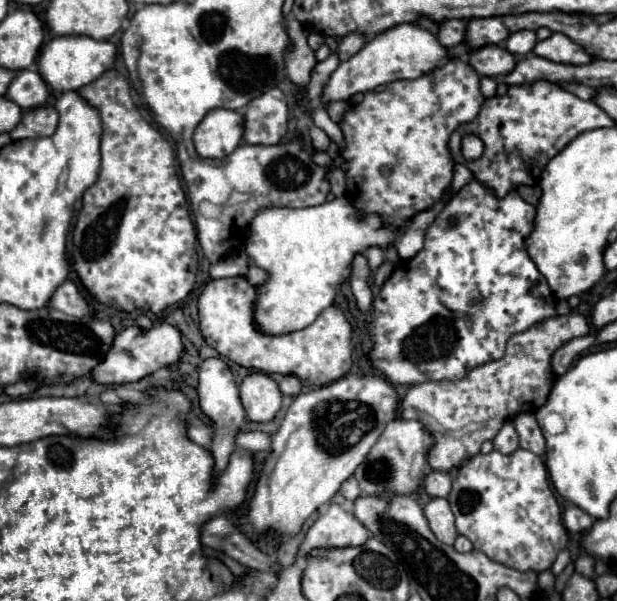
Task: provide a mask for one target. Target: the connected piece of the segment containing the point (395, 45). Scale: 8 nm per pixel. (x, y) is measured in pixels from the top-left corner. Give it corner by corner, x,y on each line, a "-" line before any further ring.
399,24
377,36
373,36
355,56
341,62
333,72
329,84
323,90
323,102
347,100
357,92
375,90
381,84
389,84
401,78
419,78
435,70
443,58
447,58
449,50
437,42
437,36
423,30
417,24

